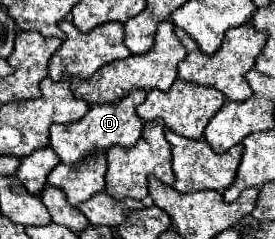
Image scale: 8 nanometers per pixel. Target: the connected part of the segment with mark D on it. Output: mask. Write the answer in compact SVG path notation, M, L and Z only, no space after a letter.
M135 89L117 103L91 103L89 111L83 119L75 123L63 123L63 125L53 125L49 131L49 145L53 151L61 157L63 163L75 163L81 161L85 155L89 155L93 149L105 151L111 145L123 145L131 147L135 141L141 137L143 121L137 117L135 107L143 103L147 97L147 91Z

